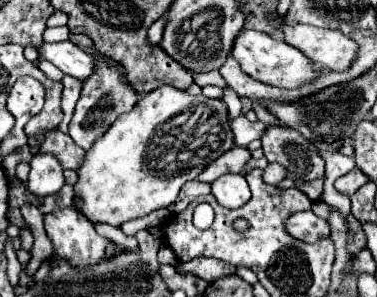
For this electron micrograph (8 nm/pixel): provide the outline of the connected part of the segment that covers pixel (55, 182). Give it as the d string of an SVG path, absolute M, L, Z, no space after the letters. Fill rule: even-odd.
M35 155L31 161L31 173L27 189L33 195L53 195L63 187L63 167L53 155Z

